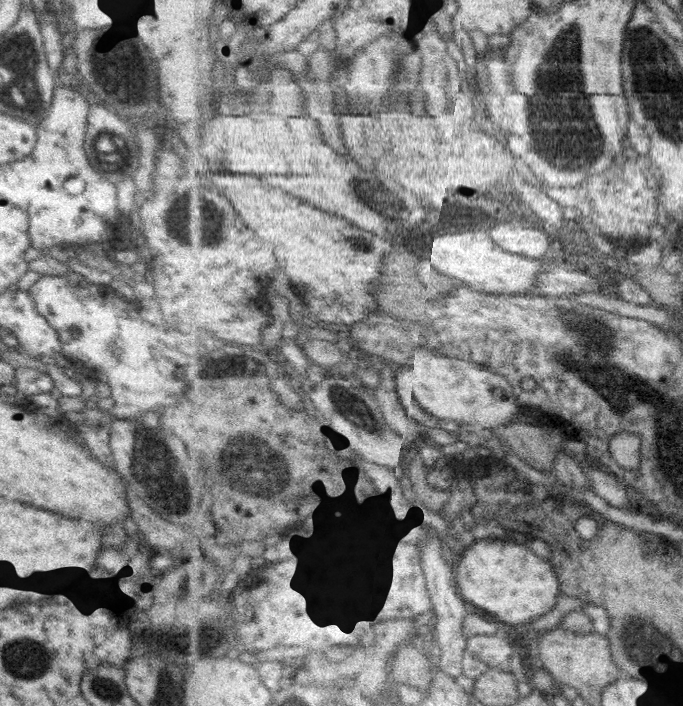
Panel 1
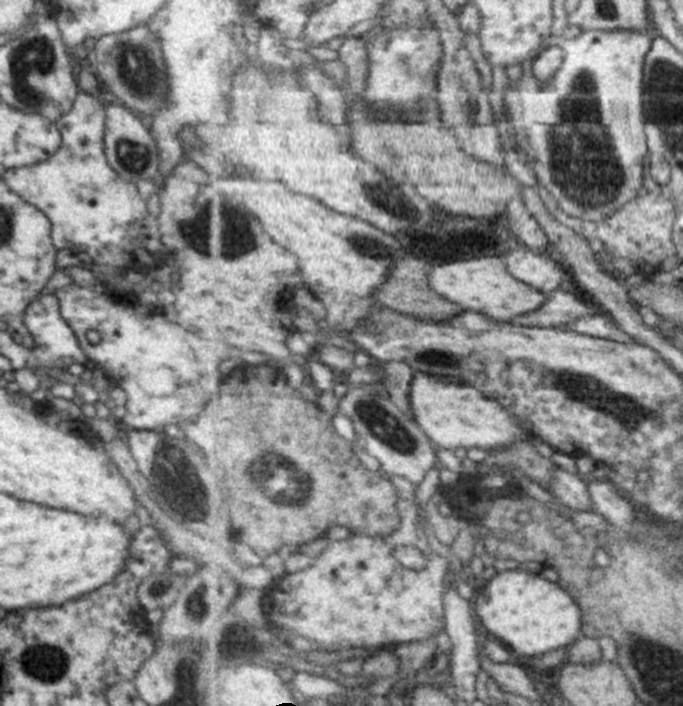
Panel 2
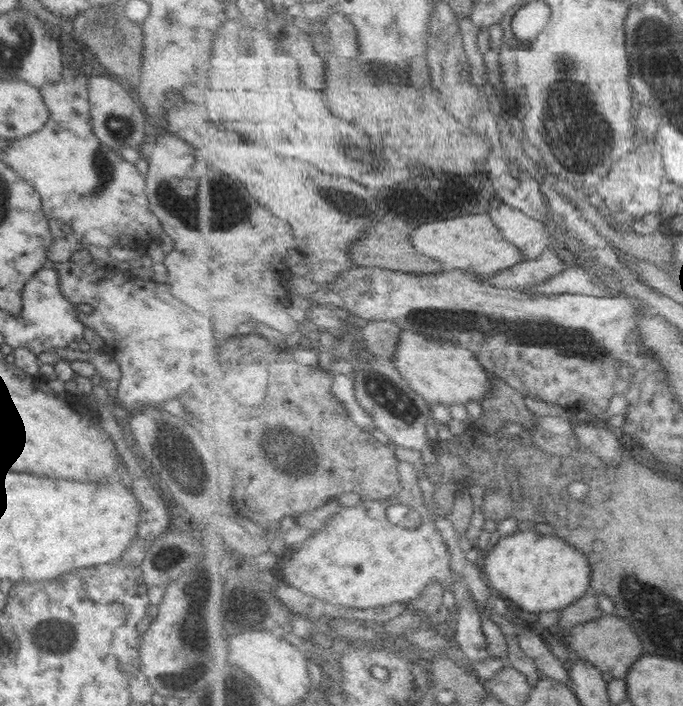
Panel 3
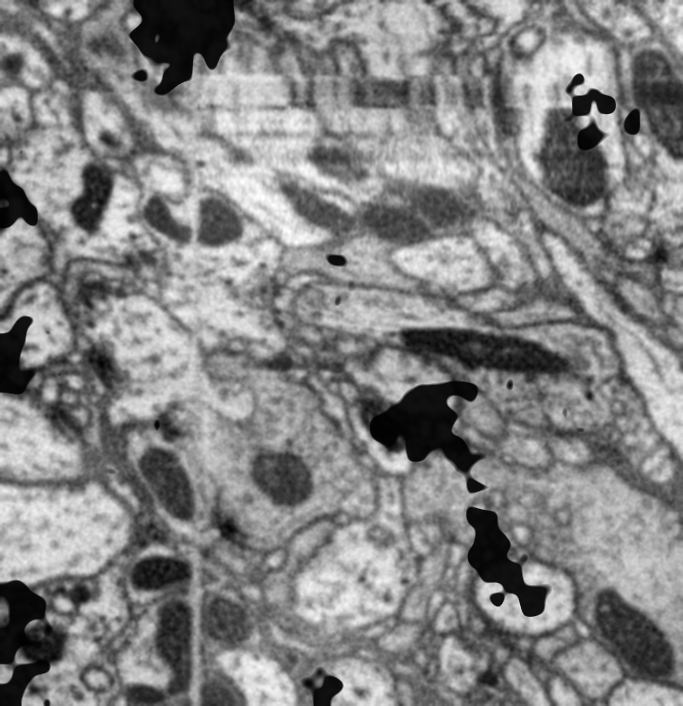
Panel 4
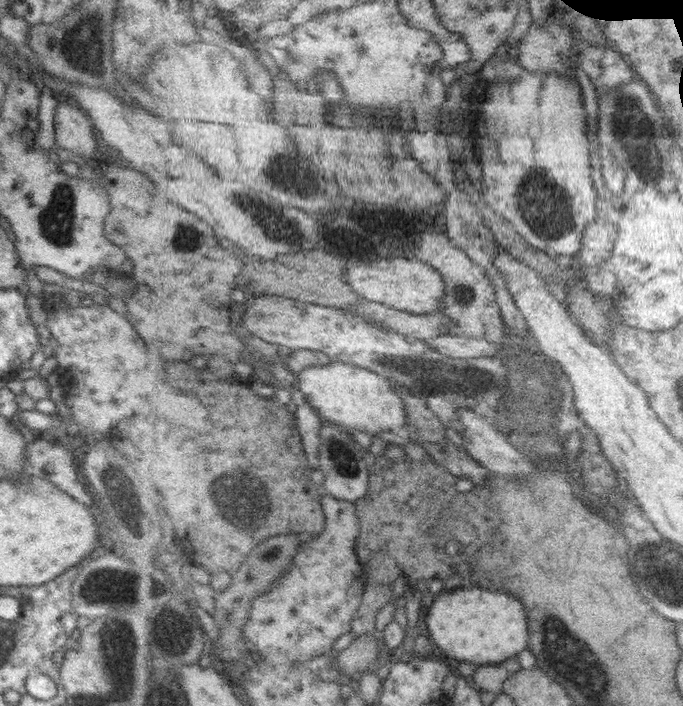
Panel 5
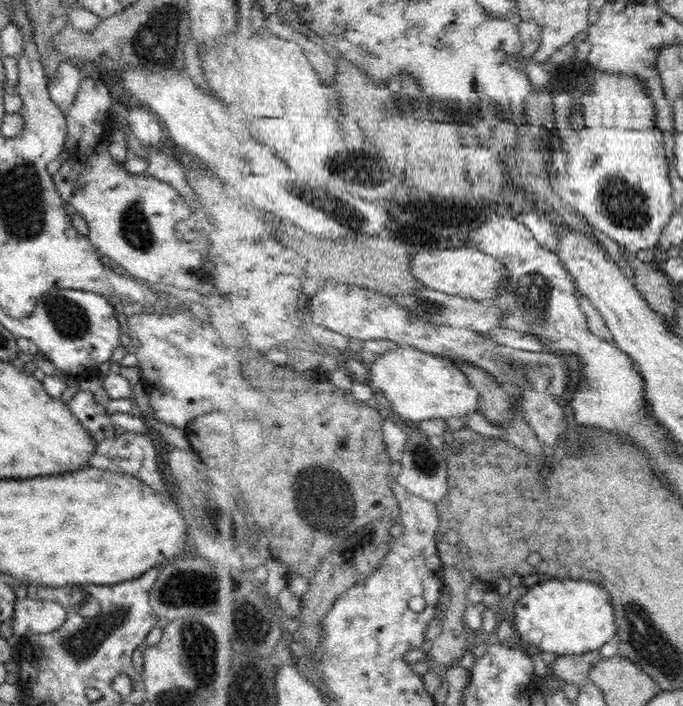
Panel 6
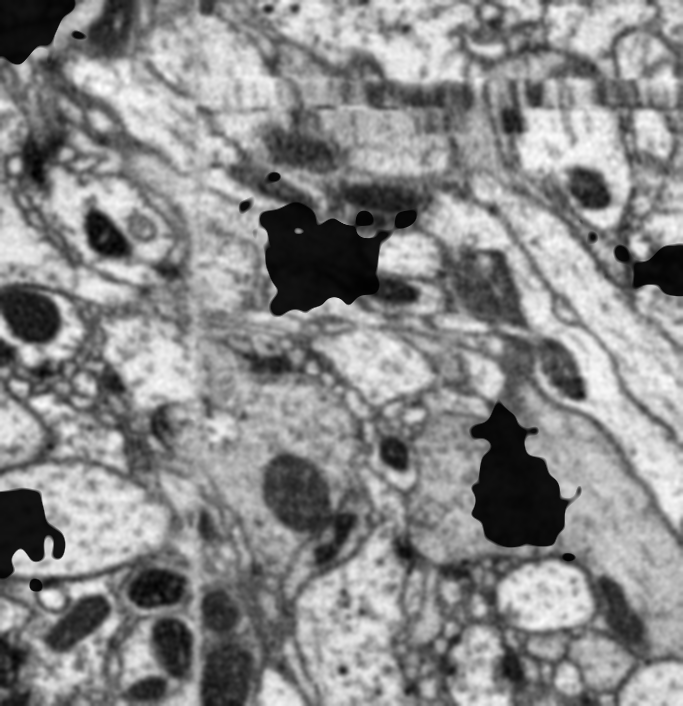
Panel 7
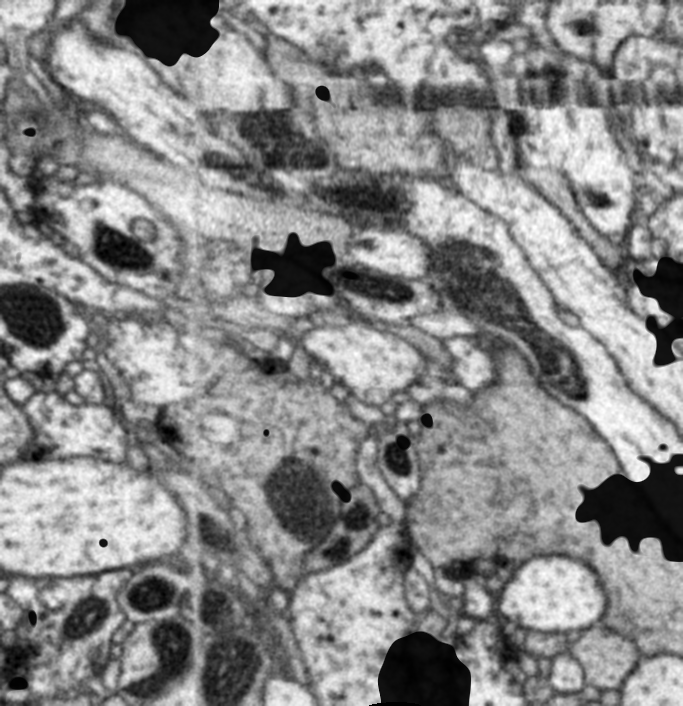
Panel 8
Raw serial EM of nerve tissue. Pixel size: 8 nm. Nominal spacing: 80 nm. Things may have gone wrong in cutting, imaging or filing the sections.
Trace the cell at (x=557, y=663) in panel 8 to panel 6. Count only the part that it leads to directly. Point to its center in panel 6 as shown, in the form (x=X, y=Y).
(x=591, y=702)

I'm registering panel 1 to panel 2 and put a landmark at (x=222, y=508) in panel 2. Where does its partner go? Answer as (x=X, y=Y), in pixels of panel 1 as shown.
(x=204, y=502)

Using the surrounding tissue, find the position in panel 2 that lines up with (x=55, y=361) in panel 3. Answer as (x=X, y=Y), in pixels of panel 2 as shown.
(x=60, y=388)

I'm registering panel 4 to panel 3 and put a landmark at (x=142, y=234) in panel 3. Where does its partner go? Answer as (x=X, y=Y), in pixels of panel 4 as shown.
(x=132, y=247)

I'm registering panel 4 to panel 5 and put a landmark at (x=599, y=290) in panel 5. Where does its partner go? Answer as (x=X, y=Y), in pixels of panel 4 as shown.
(x=636, y=256)

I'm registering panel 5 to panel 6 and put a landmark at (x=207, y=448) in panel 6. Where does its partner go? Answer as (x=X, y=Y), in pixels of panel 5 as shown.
(x=129, y=451)

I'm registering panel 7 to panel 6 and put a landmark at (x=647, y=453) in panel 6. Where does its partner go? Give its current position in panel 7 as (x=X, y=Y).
(x=614, y=431)

